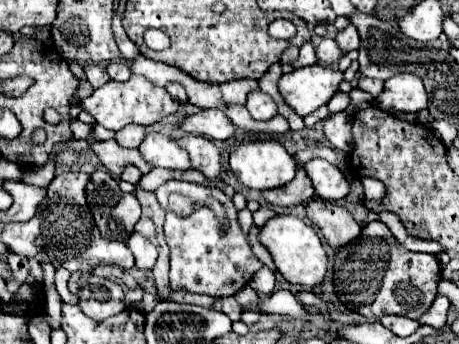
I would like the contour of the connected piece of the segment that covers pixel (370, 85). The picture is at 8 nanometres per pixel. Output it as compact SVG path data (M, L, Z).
M360 76L358 78L358 88L364 90L364 92L370 92L374 98L380 94L382 84L384 84L382 80L372 80L372 78L366 78L366 76Z

